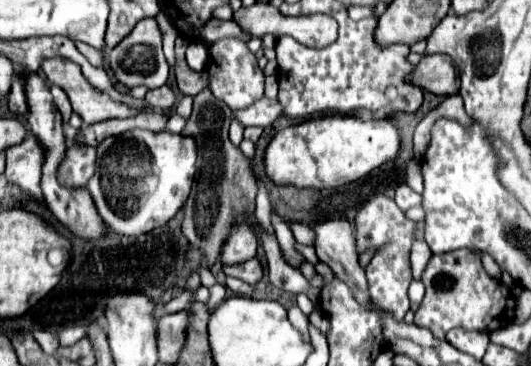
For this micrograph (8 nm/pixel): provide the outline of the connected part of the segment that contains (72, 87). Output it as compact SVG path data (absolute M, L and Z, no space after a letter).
M45 57L45 61L41 63L41 71L45 73L45 77L49 79L51 85L57 85L67 93L67 97L73 105L73 111L77 115L81 115L85 125L115 119L115 117L133 117L135 115L133 109L129 109L127 105L119 105L119 103L111 101L111 97L107 93L103 93L103 91L95 89L91 83L87 83L87 79L81 73L81 67L69 59L65 59L65 57Z

